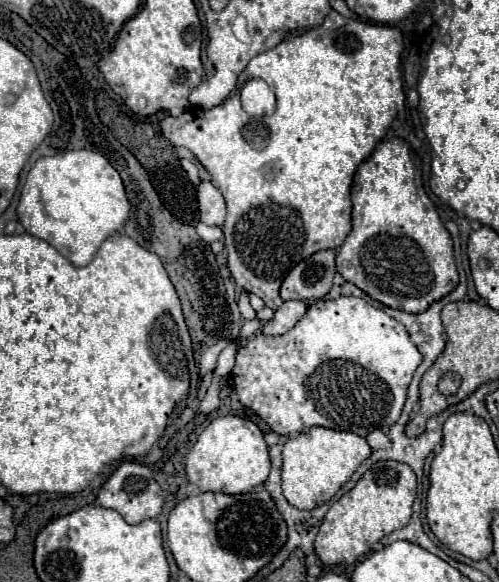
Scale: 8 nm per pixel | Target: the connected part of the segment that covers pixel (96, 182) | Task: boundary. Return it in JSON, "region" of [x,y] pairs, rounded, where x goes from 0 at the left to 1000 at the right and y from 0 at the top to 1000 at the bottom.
{"region":[[[176,256],[130,259],[68,280],[40,332],[36,376],[48,393],[108,421],[148,459],[176,455],[200,418],[232,400],[261,366],[240,297],[224,280]]]}

